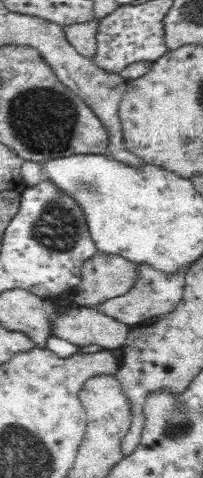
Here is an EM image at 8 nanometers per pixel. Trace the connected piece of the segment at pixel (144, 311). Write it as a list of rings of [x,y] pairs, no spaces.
[[[137,266],[137,270],[140,278],[137,279],[136,284],[132,286],[131,290],[128,290],[126,295],[108,300],[98,307],[92,307],[94,311],[129,327],[140,326],[144,320],[162,317],[173,312],[176,304],[184,296],[185,278],[168,278],[168,274],[156,274],[156,270],[140,270],[140,266]]]

